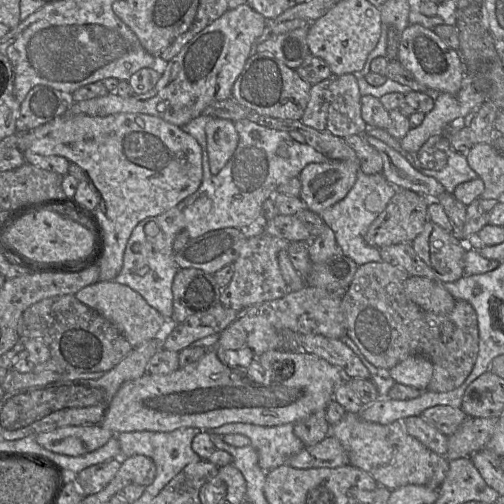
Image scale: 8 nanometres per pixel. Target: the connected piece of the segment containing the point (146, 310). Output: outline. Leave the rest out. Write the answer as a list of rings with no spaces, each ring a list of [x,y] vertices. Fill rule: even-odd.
[[[98,281],[83,287],[75,297],[114,324],[133,348],[161,336],[161,328],[166,318],[151,307],[139,293],[126,285],[114,281]]]

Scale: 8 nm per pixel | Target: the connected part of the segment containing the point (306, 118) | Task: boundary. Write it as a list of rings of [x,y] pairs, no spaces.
[[[333,74],[328,79],[312,85],[310,100],[301,121],[320,132],[327,132],[342,138],[363,135],[367,124],[362,118],[361,98],[358,79],[354,74]]]

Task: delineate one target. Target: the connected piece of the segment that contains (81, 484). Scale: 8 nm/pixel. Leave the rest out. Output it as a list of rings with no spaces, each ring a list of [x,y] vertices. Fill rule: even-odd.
[[[121,458],[89,466],[77,475],[71,475],[84,496],[94,495],[103,490],[116,476],[122,464]]]

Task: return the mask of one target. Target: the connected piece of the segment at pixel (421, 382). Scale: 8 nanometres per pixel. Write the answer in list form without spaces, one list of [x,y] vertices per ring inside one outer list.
[[[413,355],[389,369],[391,378],[399,384],[425,391],[433,375],[433,365],[421,355]]]

